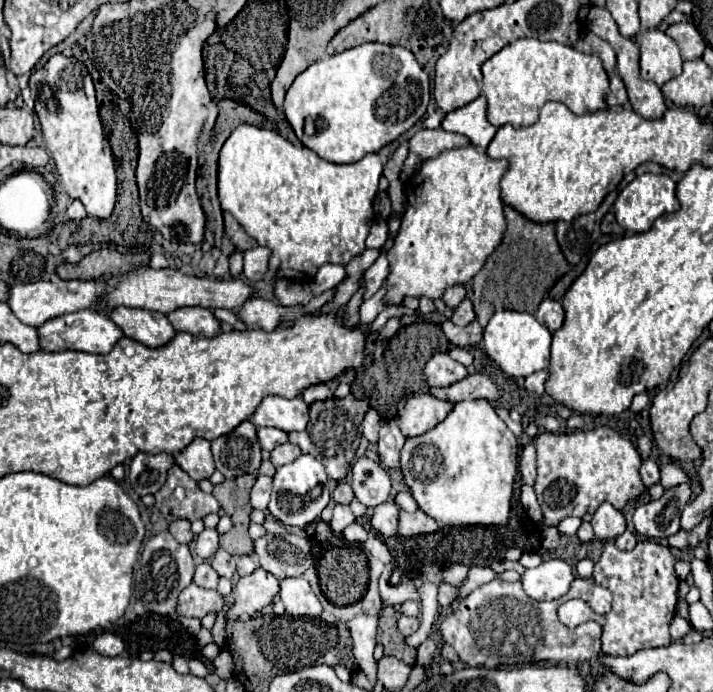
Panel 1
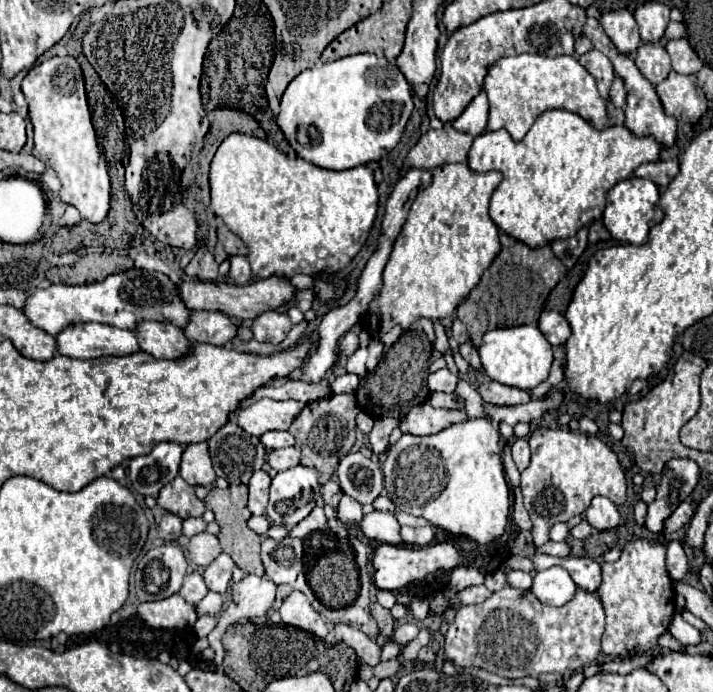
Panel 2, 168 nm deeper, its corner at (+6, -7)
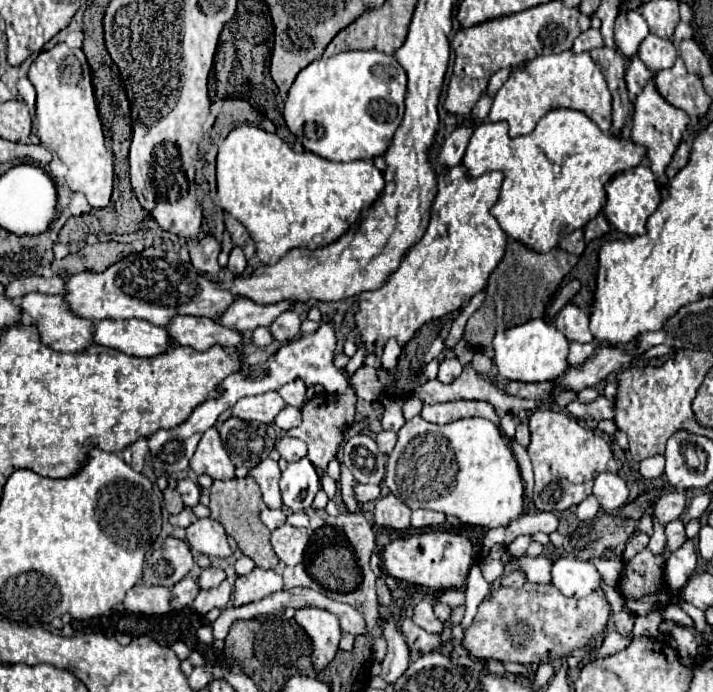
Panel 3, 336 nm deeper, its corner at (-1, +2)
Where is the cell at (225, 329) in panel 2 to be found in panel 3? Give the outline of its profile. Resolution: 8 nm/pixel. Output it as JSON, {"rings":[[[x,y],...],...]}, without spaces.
{"rings":[[[237,298],[219,318],[213,320],[235,332],[251,332],[259,326],[269,326],[287,308],[291,308],[291,302],[259,306],[249,298]]]}

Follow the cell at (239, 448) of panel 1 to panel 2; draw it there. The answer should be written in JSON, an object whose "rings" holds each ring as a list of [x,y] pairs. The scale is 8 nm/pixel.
{"rings":[[[236,421],[222,425],[208,445],[216,475],[228,483],[248,483],[252,473],[262,469],[266,461],[266,449],[260,439],[240,429]]]}

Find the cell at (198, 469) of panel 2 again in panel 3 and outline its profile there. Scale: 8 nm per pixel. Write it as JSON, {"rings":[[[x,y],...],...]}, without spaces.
{"rings":[[[209,428],[193,458],[191,458],[191,470],[199,476],[199,474],[207,474],[211,478],[219,478],[219,480],[229,480],[233,478],[233,472],[235,472],[235,466],[233,462],[229,460],[221,440],[219,440],[219,432],[217,428]]]}

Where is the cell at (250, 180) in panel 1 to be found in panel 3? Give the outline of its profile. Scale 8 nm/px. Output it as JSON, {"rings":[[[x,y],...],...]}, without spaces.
{"rings":[[[243,124],[229,132],[219,146],[216,158],[217,198],[223,210],[235,216],[251,234],[257,246],[257,256],[263,264],[275,264],[293,248],[317,250],[339,240],[349,226],[353,226],[361,212],[371,208],[383,192],[383,174],[375,168],[373,160],[331,162],[313,152],[297,154],[277,134],[263,128]]]}

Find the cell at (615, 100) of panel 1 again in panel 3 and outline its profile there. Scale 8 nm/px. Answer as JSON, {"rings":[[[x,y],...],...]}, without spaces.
{"rings":[[[635,56],[631,58],[631,64],[627,68],[627,74],[625,74],[625,84],[627,84],[627,90],[631,94],[639,94],[643,90],[643,86],[647,84],[647,80],[653,78],[653,74],[647,70],[647,66]]]}

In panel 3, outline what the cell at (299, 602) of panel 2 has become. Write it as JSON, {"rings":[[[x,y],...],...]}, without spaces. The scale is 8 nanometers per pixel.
{"rings":[[[299,608],[295,610],[295,622],[311,636],[313,640],[313,664],[317,670],[325,668],[335,652],[339,650],[339,620],[327,610],[321,608]]]}

